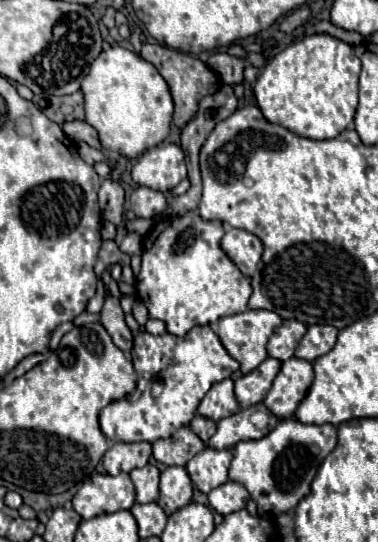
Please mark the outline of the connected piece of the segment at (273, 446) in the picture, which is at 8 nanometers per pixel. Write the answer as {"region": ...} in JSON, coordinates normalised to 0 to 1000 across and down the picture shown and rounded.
{"region":[[[757,771],[709,804],[698,804],[688,812],[651,812],[651,815],[624,819],[614,860],[608,860],[608,886],[635,889],[661,908],[667,923],[683,930],[688,948],[735,952],[746,945],[778,941],[783,930],[804,915],[815,915],[820,893],[825,893],[847,856],[878,834],[884,823],[889,823],[889,786],[878,786],[878,782],[847,782],[847,786],[841,782],[804,782],[783,771]]]}

